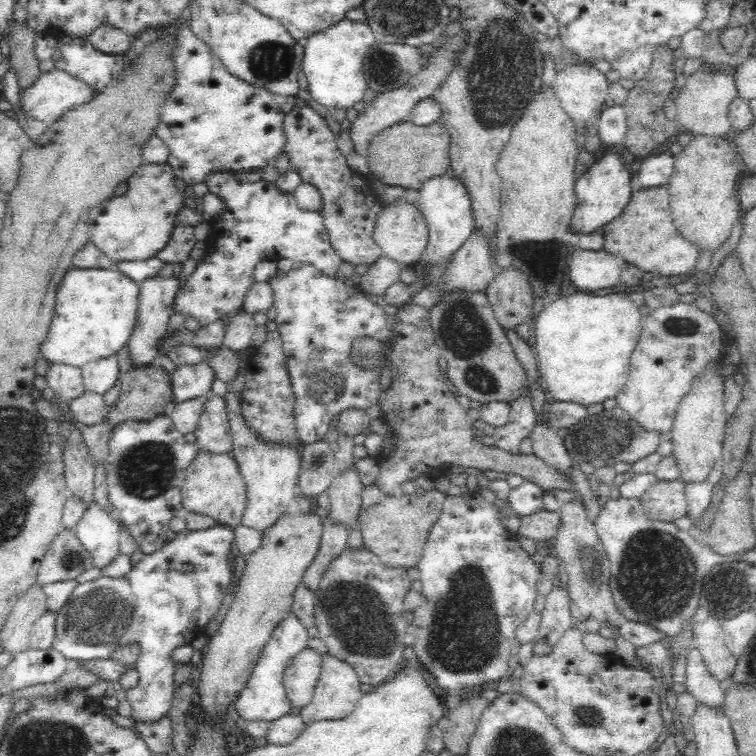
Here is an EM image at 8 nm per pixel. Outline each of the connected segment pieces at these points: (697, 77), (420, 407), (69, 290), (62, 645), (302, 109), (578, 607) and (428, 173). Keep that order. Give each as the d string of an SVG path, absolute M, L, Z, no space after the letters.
M703 70L697 71L687 78L686 85L680 89L680 93L675 98L676 119L692 136L702 134L730 137L733 132L728 106L731 105L737 93L732 73L718 71L714 74L708 74Z
M408 302L399 307L391 318L395 344L391 354L393 381L387 391L381 392L382 418L393 428L397 437L397 450L387 459L378 459L379 473L376 485L386 495L403 495L401 485L405 480L414 480L422 473L432 474L440 466L455 464L476 471L486 469L517 474L532 481L542 489L567 490L574 488L570 475L556 471L554 466L534 454L510 454L495 446L487 446L470 430L473 423L467 410L458 403L458 394L450 386L446 373L438 367L441 350L435 343L435 334L429 320L429 310L419 304Z
M70 268L58 286L56 308L41 356L51 363L80 368L84 364L116 355L129 341L136 326L139 286L118 269Z
M216 523L212 528L206 528L206 530L182 530L176 533L176 538L169 541L160 551L156 553L145 554L144 558L140 560L129 574L118 578L112 578L108 575L101 574L95 580L90 582L80 582L76 588L74 588L70 594L70 598L66 600L62 608L56 610L55 616L55 635L51 644L54 650L57 650L66 658L70 663L76 659L76 661L86 661L93 659L110 659L111 655L118 647L126 646L126 644L137 644L138 662L133 665L133 669L138 673L136 684L129 689L125 690L125 698L131 704L133 713L130 718L136 722L142 722L143 724L152 724L158 720L162 720L166 714L168 714L174 696L174 687L172 687L172 681L176 672L176 663L173 656L173 650L180 645L188 642L204 634L206 624L214 614L216 614L218 608L222 603L222 599L227 593L227 589L231 584L232 573L230 571L229 557L231 556L232 547L235 544L235 530L230 526L224 526L223 524Z
M299 102L286 114L284 131L286 146L282 152L287 152L291 168L298 170L302 181L318 188L322 197L319 211L336 254L339 254L343 262L353 265L376 262L384 255L373 237L376 218L381 208L373 202L368 202L368 194L363 192L369 186L348 165L348 159L337 147L336 135L327 126L327 122L310 105Z
M569 501L561 505L558 515L560 526L554 540L549 543L556 549L556 556L562 564L565 584L569 590L569 609L572 624L582 627L582 621L588 615L596 620L611 620L620 623L622 613L615 606L615 600L610 595L608 582L610 568L608 556L604 547L600 545L595 524L588 522L586 507L576 501Z
M403 121L371 138L366 157L370 172L385 185L418 191L430 178L446 174L450 148L451 136L442 124L432 122L428 126L417 126L410 121Z

